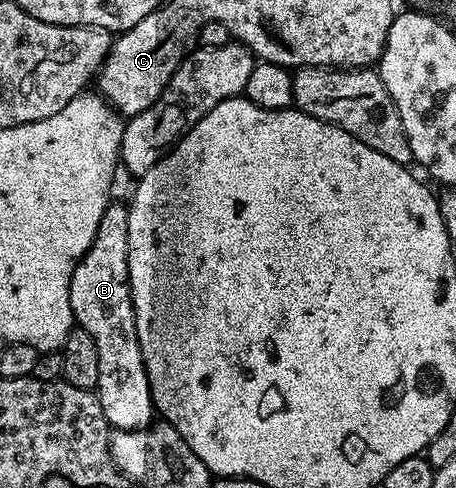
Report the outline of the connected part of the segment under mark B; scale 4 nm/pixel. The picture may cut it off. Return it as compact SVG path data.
M109 204L105 208L105 216L101 216L101 224L97 224L97 236L89 252L85 252L77 268L73 268L73 276L69 280L69 308L73 308L75 326L89 332L97 348L98 371L95 390L107 417L108 427L117 430L144 430L152 425L154 418L151 417L156 417L157 411L149 388L149 376L145 372L141 356L141 344L137 340L137 324L129 284L129 212L126 205Z

